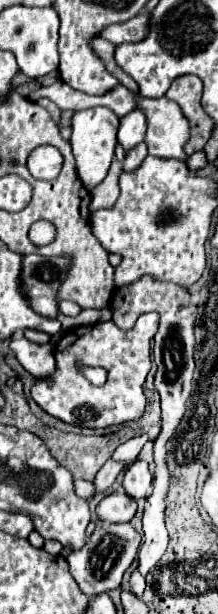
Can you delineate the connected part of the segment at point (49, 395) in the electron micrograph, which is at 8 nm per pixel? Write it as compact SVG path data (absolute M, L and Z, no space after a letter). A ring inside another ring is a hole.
M142 314L136 326L128 332L116 328L112 322L100 322L72 332L72 344L64 344L64 338L56 344L56 372L52 374L52 384L36 380L32 388L32 398L36 404L54 418L82 428L106 428L112 424L122 424L138 420L144 414L144 382L152 368L152 336L158 330L156 314ZM154 316L154 318L152 318ZM74 364L102 366L108 370L108 380L104 386L92 386L86 378L78 374Z

